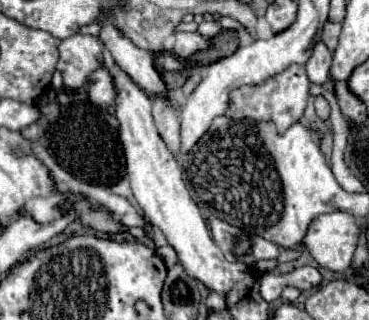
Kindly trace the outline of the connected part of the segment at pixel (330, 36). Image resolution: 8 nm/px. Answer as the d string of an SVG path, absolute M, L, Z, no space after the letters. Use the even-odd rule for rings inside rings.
M326 21L324 27L322 27L322 41L326 43L326 47L328 47L330 51L334 51L334 47L336 47L336 43L338 43L340 29L342 29L342 25L340 25L340 23L334 23L334 21Z

